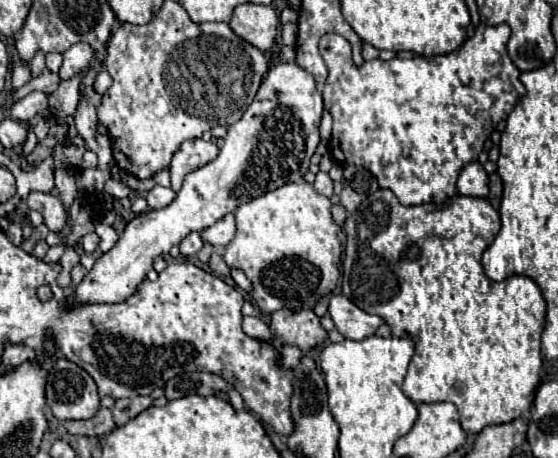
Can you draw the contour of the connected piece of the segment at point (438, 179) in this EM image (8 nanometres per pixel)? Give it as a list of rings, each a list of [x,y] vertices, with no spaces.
[[[507,23],[501,25],[479,25],[473,33],[473,37],[469,37],[461,49],[449,53],[449,55],[437,55],[437,57],[395,57],[389,61],[381,61],[381,59],[373,59],[373,61],[365,61],[361,67],[355,67],[351,61],[351,45],[337,33],[329,33],[323,35],[319,41],[319,51],[321,57],[325,59],[327,67],[329,67],[329,77],[323,89],[323,103],[325,109],[331,111],[333,115],[333,135],[329,141],[329,151],[333,155],[333,159],[339,165],[357,165],[357,167],[365,167],[369,169],[377,181],[381,189],[391,189],[401,205],[421,205],[421,203],[445,203],[445,199],[451,199],[453,195],[457,195],[457,175],[461,173],[461,167],[465,167],[465,163],[473,163],[473,159],[479,157],[479,153],[483,151],[487,139],[491,137],[491,133],[495,131],[495,127],[507,119],[509,111],[513,111],[513,107],[525,97],[525,87],[519,81],[519,71],[517,67],[511,63],[509,55],[507,55],[507,41],[511,35],[511,27]]]

